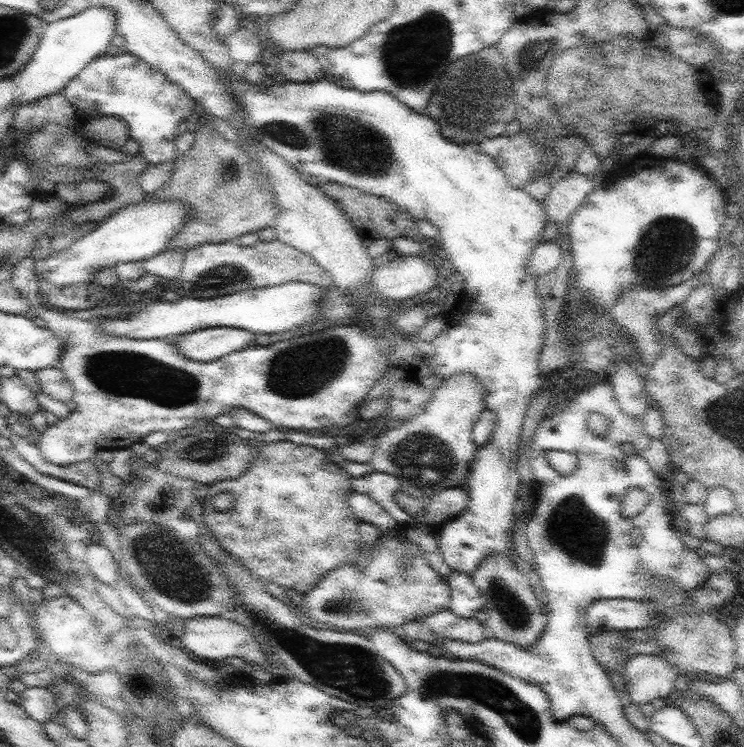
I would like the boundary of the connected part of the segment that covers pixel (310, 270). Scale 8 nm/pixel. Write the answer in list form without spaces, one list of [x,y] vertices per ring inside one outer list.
[[[278,239],[272,242],[258,241],[253,246],[246,247],[241,246],[238,240],[227,240],[220,244],[206,243],[191,248],[184,257],[181,279],[186,296],[198,299],[226,296],[246,289],[284,283],[319,284],[325,289],[334,285],[332,275],[313,256]]]

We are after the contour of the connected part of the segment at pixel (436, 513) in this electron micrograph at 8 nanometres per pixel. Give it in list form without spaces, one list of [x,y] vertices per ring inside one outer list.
[[[461,487],[445,488],[429,498],[423,510],[422,521],[426,525],[442,525],[458,513],[464,512],[470,502],[469,492]]]

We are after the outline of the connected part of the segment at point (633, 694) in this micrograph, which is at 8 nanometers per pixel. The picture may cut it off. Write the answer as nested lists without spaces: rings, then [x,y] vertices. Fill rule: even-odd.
[[[639,654],[634,663],[627,662],[622,676],[628,689],[624,705],[662,703],[681,683],[681,672],[666,657],[652,654]]]

